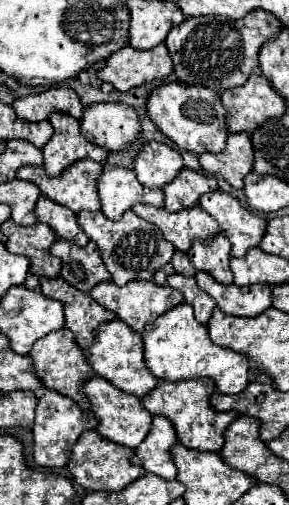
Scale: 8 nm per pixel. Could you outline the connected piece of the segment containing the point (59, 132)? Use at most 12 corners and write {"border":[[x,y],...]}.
{"border":[[52,113],[54,135],[42,147],[44,169],[58,177],[80,159],[108,151],[82,137],[78,119]]}

